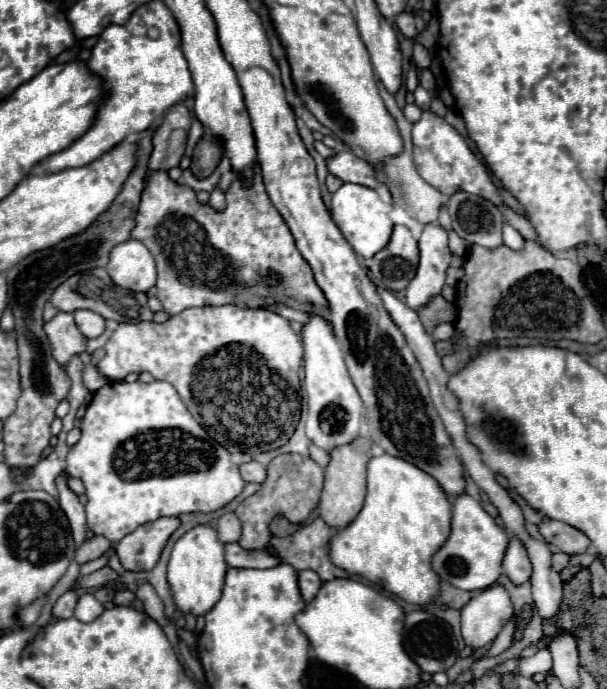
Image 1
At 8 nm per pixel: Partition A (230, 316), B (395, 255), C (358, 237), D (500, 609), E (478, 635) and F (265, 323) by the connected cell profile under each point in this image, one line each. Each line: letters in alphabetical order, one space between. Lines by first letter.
A F
B
C
D E

